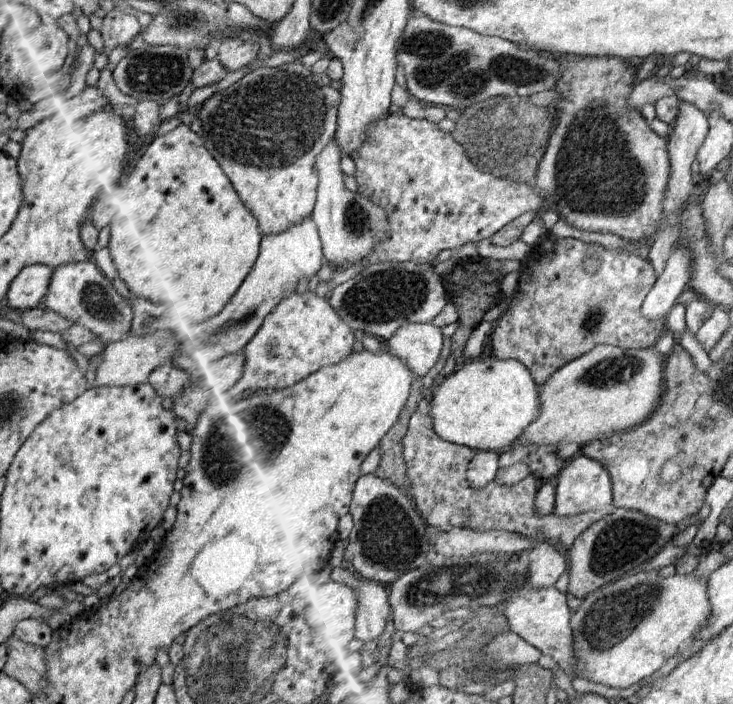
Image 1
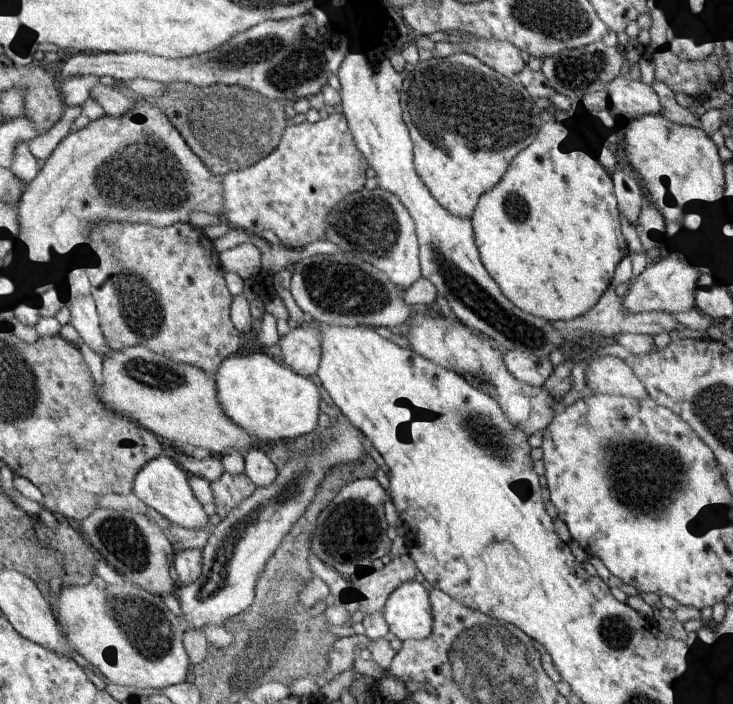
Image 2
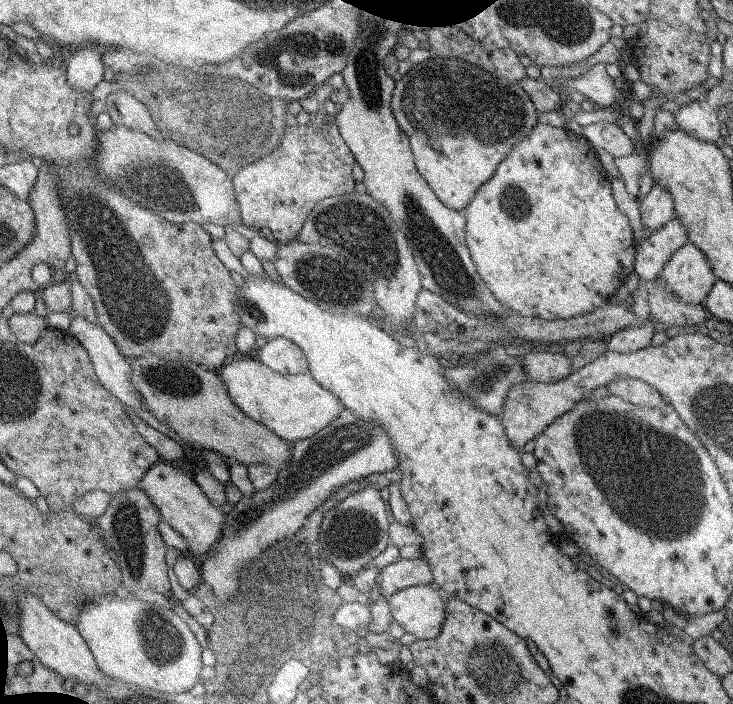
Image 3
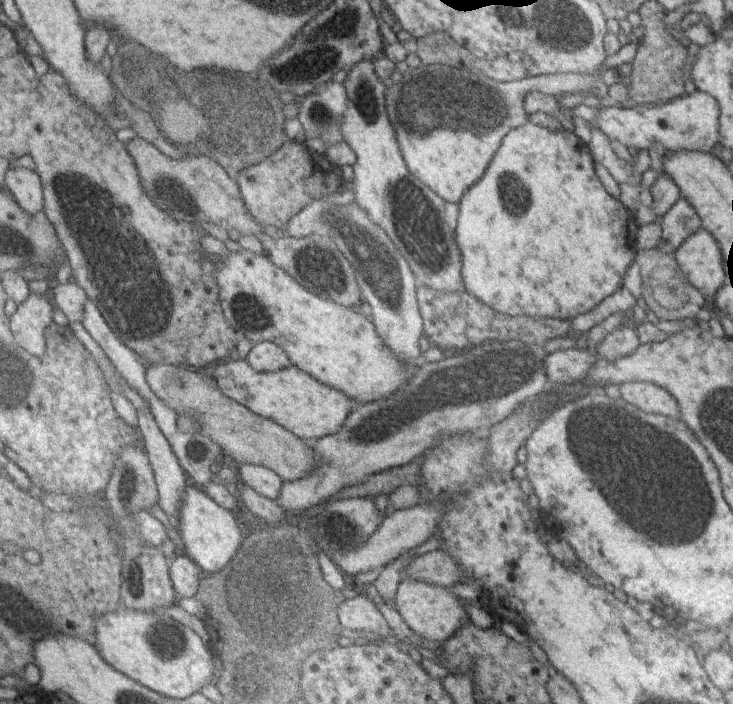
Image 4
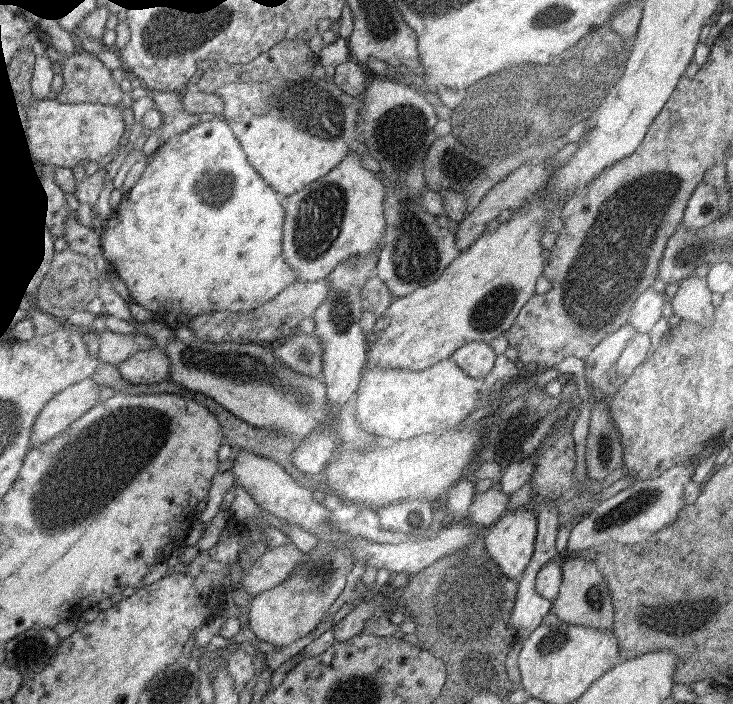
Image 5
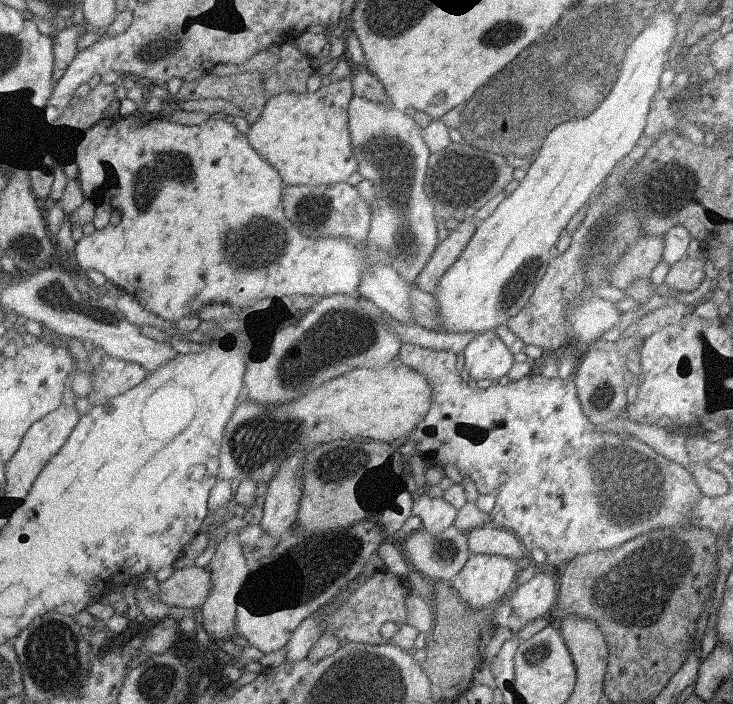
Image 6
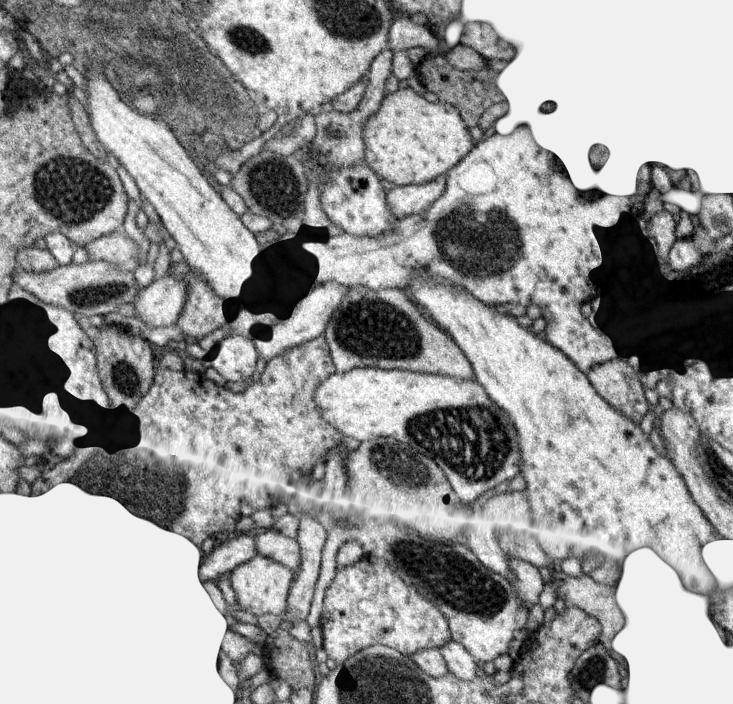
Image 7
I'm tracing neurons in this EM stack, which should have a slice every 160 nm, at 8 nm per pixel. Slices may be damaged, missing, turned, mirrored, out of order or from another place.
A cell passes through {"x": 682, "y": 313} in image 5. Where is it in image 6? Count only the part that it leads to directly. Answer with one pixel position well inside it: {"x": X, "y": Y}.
{"x": 685, "y": 277}

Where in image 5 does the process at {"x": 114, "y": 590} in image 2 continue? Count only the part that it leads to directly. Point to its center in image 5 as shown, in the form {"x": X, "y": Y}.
{"x": 557, "y": 665}

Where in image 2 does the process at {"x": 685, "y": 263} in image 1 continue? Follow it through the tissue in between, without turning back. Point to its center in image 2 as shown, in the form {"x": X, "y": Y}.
{"x": 85, "y": 318}

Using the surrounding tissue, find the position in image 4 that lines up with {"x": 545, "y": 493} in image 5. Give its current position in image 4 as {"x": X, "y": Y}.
{"x": 187, "y": 493}

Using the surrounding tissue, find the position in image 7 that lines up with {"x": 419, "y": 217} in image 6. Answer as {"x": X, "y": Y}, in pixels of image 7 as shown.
{"x": 306, "y": 215}

